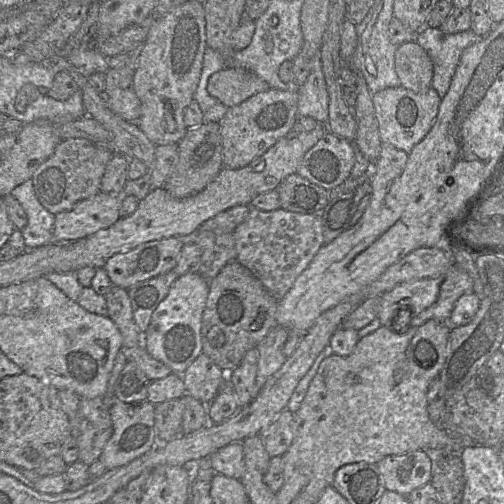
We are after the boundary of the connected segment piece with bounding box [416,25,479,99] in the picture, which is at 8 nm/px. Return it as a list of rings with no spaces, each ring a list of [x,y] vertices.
[[[425,25],[418,32],[416,42],[427,52],[433,63],[433,77],[430,86],[437,91],[440,99],[449,89],[462,52],[478,40],[479,36],[471,29],[454,34],[445,34],[439,28],[431,28]]]

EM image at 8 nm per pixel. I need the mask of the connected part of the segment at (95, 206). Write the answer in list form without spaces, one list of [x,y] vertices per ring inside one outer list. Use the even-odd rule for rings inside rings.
[[[98,192],[71,210],[55,215],[54,241],[78,240],[113,225],[119,218],[122,196]]]

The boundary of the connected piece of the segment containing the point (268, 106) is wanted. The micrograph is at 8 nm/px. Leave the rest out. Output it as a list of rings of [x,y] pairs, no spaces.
[[[270,88],[257,93],[244,102],[227,108],[218,122],[221,135],[222,166],[228,169],[241,169],[262,156],[280,138],[292,129],[297,115],[297,90]]]

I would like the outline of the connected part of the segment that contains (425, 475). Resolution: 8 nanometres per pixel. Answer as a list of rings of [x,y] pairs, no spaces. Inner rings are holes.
[[[416,450],[398,455],[389,455],[376,464],[386,490],[407,496],[412,490],[431,481],[432,460],[426,451]]]

